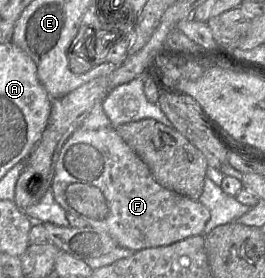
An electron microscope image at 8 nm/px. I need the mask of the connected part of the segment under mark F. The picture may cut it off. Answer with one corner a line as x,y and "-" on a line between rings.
112,126
98,130
79,127
71,134
57,159
51,188
55,200
67,213
75,214
90,226
106,231
120,247
134,251
167,246
191,236
202,235
210,219
209,209
200,201
161,186
145,162

